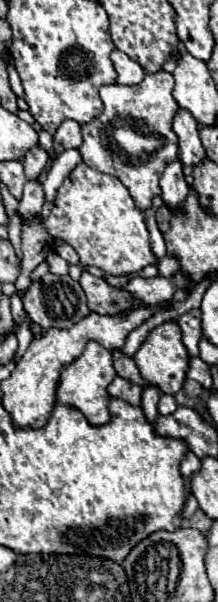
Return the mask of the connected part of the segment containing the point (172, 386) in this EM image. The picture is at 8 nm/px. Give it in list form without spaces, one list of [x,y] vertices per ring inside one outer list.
[[[164,323],[164,325],[154,327],[132,359],[134,359],[142,379],[148,385],[158,387],[160,393],[176,395],[182,389],[182,383],[186,379],[186,369],[188,369],[190,355],[188,355],[186,347],[184,347],[184,343],[180,339],[180,327],[176,323]]]

